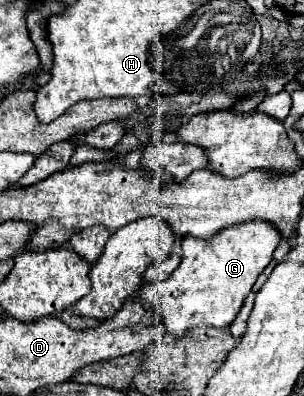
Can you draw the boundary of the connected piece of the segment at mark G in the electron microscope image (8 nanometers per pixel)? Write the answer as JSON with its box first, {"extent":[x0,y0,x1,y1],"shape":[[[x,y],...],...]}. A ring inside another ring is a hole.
{"extent":[131,221,281,337],"shape":[[[261,221],[239,223],[237,227],[221,231],[211,241],[185,237],[181,241],[183,261],[169,275],[169,279],[159,283],[143,281],[131,295],[131,299],[143,305],[155,305],[161,313],[161,323],[165,325],[167,335],[173,337],[183,337],[201,323],[217,329],[229,329],[257,275],[271,263],[273,251],[279,241],[281,237],[277,235],[277,231],[273,231],[269,223]]]}

